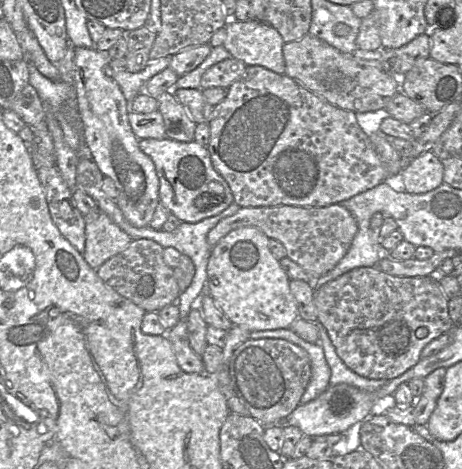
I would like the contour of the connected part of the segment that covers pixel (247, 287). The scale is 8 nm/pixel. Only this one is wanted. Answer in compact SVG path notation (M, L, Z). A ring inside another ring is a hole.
M241 227L229 232L211 251L207 266L208 293L223 314L241 329L250 332L289 329L299 318L297 304L290 291L290 279L269 249L269 238L254 227Z

